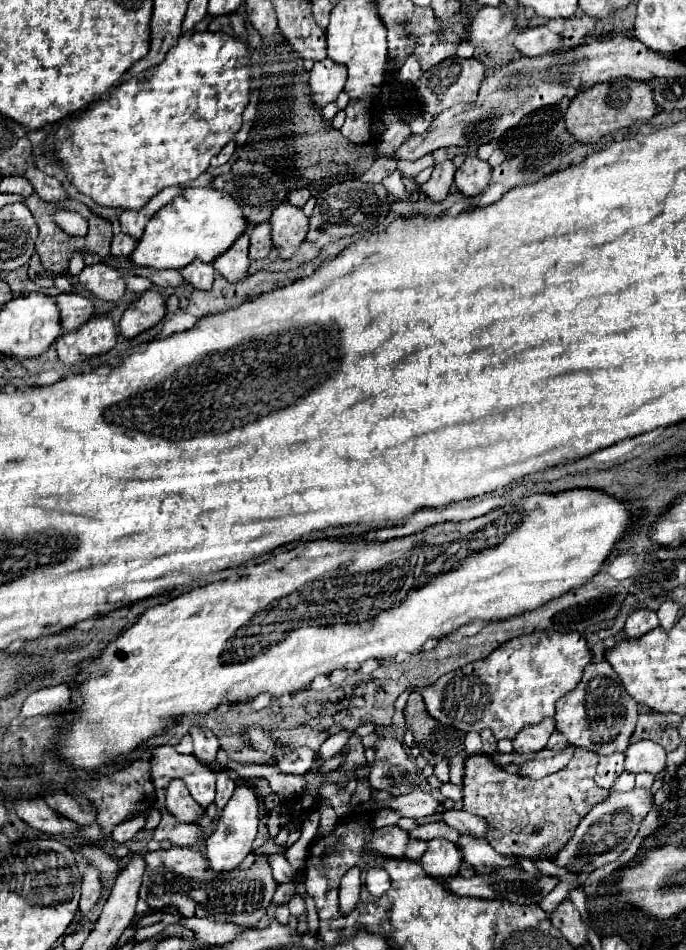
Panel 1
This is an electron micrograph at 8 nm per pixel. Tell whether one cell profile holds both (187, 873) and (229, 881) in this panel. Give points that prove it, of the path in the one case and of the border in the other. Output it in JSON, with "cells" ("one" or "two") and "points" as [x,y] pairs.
{"cells":"one","points":[[209,876]]}

